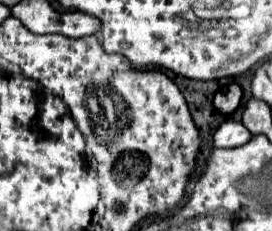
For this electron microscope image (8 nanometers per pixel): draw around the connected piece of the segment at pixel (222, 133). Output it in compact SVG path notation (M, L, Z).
M227 121L223 123L217 133L213 135L215 147L237 147L237 145L245 145L245 141L249 141L253 135L245 129L243 123L237 121Z

